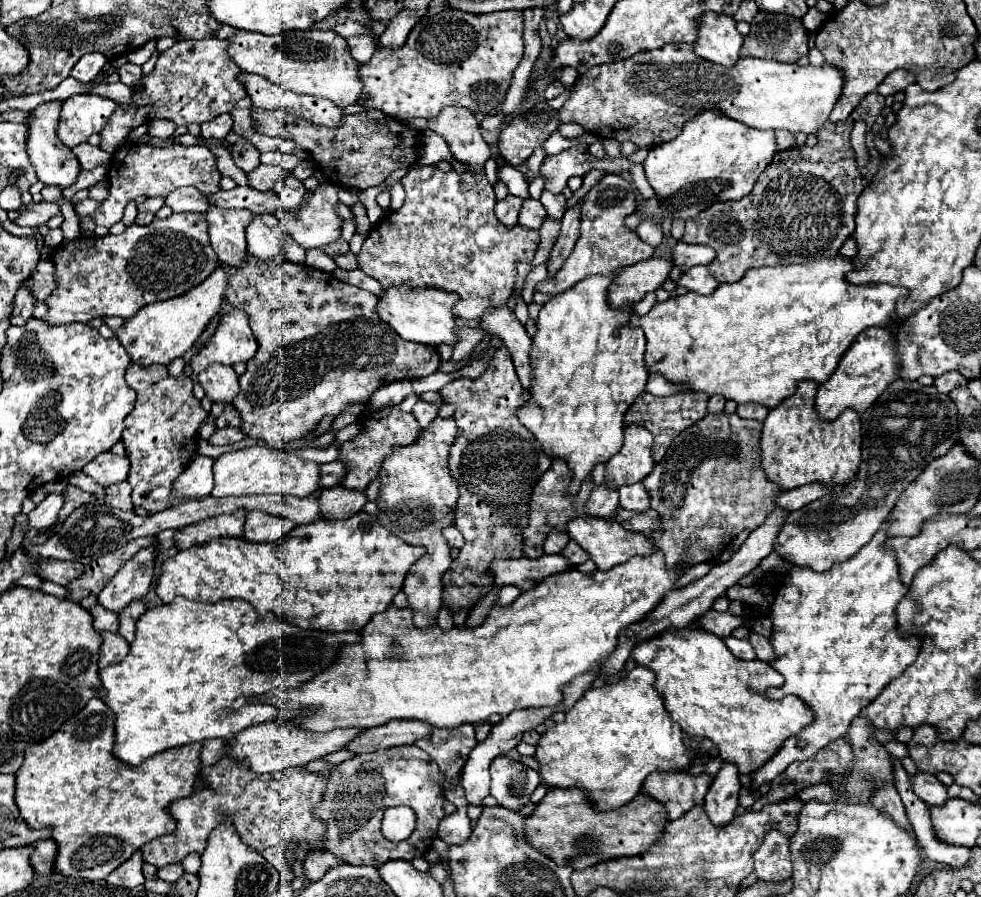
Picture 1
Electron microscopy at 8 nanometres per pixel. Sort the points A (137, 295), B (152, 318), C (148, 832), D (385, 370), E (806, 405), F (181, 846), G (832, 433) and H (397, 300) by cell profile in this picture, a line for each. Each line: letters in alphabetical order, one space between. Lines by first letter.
A
B
C
D
E G
F
H

